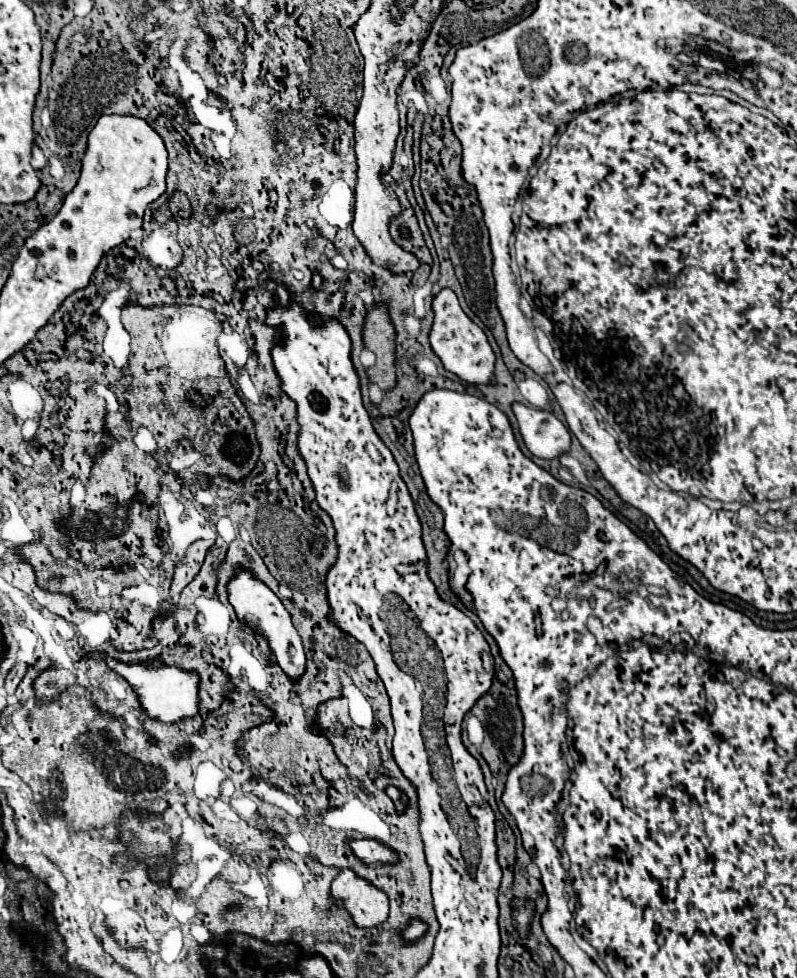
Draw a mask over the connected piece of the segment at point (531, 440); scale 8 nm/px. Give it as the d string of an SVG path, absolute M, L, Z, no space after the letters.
M513 404L513 412L519 422L521 438L533 456L551 460L569 450L571 434L551 412L527 408L523 404Z

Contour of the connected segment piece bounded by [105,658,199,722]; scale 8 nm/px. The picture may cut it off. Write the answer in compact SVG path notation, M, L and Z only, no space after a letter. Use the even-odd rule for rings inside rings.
M105 658L105 660L111 670L115 670L119 676L123 676L133 686L145 712L151 718L157 718L161 722L177 722L179 718L195 716L199 712L199 708L197 708L197 704L199 704L199 698L197 698L199 676L195 672L183 672L175 666L165 666L159 660L149 660L147 664L137 664L137 666L125 666L111 658Z

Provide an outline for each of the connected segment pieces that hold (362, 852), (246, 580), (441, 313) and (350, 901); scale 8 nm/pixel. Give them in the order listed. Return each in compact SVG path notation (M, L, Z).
M351 840L349 846L355 852L355 856L361 858L361 860L369 860L373 864L375 862L385 862L385 860L397 862L397 854L391 848L379 844L377 840Z
M239 570L237 576L229 582L229 602L233 604L239 620L247 622L249 626L253 626L261 634L265 634L265 638L269 640L269 648L275 654L279 666L295 682L305 670L305 652L301 646L301 638L291 622L291 616L285 610L285 606L281 604L281 600L263 582L259 582L251 572Z
M445 288L433 298L433 328L429 334L431 348L435 354L441 358L443 366L457 374L461 380L469 384L491 384L493 382L493 364L495 364L495 354L487 342L487 336L481 328L477 328L461 310L459 300L453 290Z
M341 870L331 886L331 892L343 898L343 904L351 910L351 916L359 928L377 926L389 916L387 894L365 878L359 878L353 870Z

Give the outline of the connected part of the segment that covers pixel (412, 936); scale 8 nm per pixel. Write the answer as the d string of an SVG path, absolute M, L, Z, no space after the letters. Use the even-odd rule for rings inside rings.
M415 918L415 920L411 920L409 926L403 930L403 938L407 938L409 942L413 942L413 940L421 938L421 936L425 934L425 930L427 930L427 924L423 924L419 918Z

